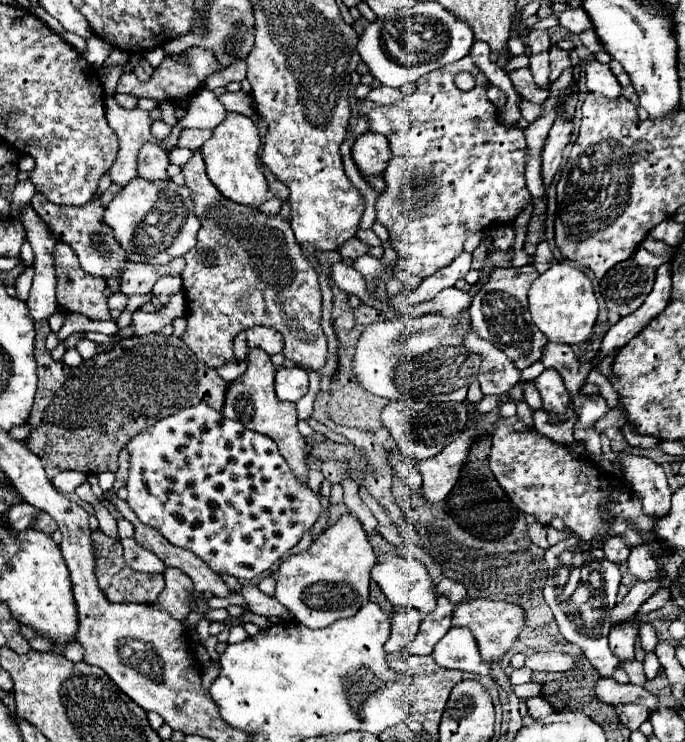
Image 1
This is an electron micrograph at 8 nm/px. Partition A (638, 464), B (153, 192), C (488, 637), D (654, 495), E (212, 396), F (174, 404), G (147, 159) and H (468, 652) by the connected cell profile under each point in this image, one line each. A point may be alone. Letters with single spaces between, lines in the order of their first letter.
A D
B
C
E F
G
H

